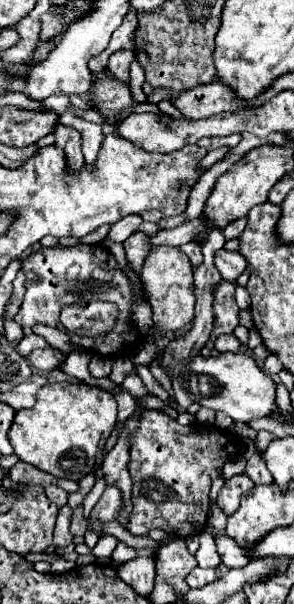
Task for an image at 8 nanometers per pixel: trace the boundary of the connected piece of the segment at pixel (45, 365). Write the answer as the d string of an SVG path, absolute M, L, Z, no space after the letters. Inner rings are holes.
M48 348L48 350L34 350L30 356L28 356L28 362L34 370L40 370L40 372L48 372L52 368L56 368L60 362L64 360L64 354L60 350L54 350L54 348Z

